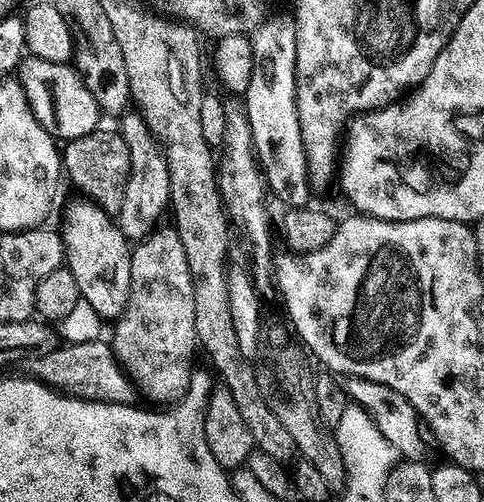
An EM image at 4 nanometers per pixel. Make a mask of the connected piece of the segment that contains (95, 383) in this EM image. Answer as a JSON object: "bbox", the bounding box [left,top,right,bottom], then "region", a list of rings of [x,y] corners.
{"bbox":[30,339,137,404],"region":[[[106,339],[79,340],[76,344],[60,343],[49,354],[32,359],[30,364],[30,371],[38,379],[57,390],[62,390],[66,395],[78,396],[80,400],[96,400],[102,404],[136,403],[137,384],[119,363]]]}

